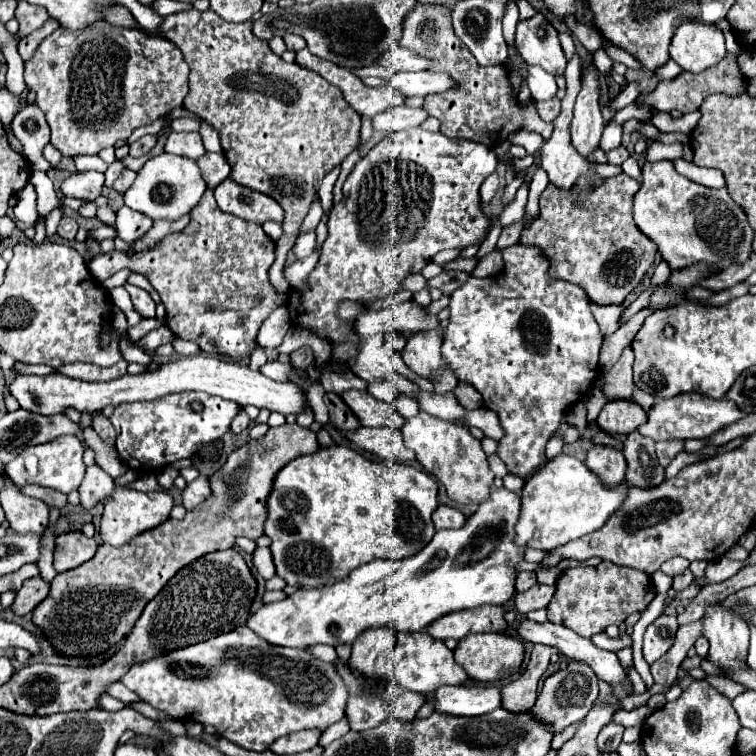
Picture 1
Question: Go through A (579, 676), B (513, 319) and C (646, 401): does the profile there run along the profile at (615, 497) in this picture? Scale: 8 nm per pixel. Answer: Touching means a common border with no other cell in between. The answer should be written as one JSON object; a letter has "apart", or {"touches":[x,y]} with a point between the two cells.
{"A":"apart","B":{"touches":[536,469]},"C":"apart"}

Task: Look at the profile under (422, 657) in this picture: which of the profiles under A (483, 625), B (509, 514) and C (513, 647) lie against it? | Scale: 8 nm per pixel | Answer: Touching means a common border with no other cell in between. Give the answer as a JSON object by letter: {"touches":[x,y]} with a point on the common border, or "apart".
{"A":{"touches":[433,636]},"B":{"touches":[410,631]},"C":{"touches":[460,665]}}

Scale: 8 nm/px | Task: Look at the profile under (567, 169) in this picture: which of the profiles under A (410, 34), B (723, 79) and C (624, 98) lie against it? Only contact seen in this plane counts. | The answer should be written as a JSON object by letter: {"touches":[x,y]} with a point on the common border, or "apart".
{"A":{"touches":[552,131]},"B":"apart","C":"apart"}

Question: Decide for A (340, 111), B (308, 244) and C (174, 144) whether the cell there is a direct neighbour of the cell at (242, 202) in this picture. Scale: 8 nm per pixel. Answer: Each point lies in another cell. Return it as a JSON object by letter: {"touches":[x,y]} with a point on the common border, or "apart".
{"A":{"touches":[263,193]},"B":"apart","C":"apart"}

